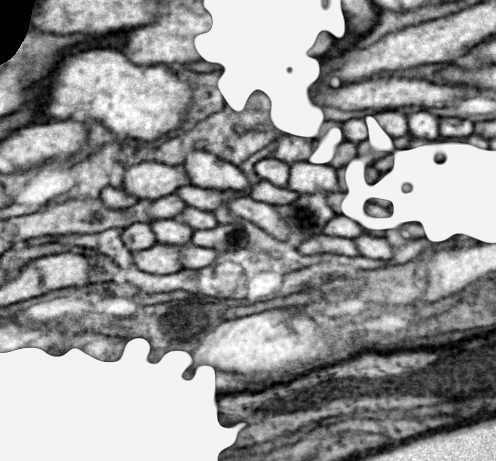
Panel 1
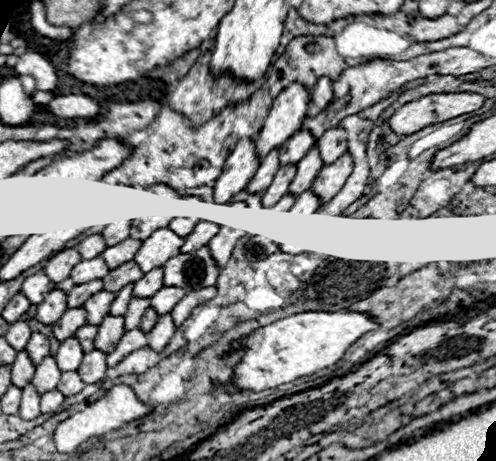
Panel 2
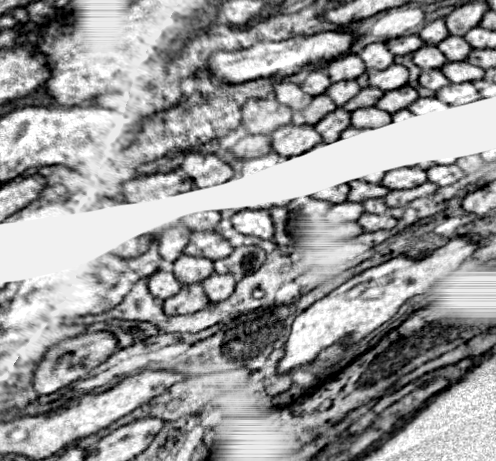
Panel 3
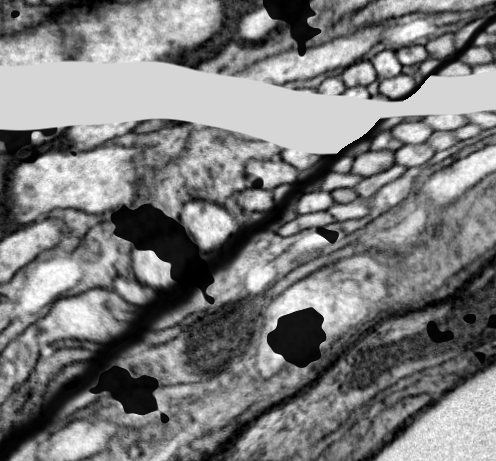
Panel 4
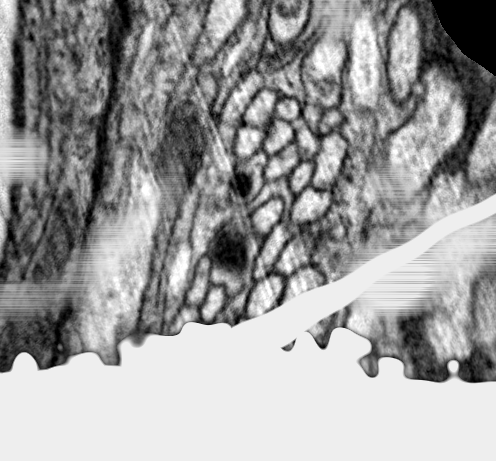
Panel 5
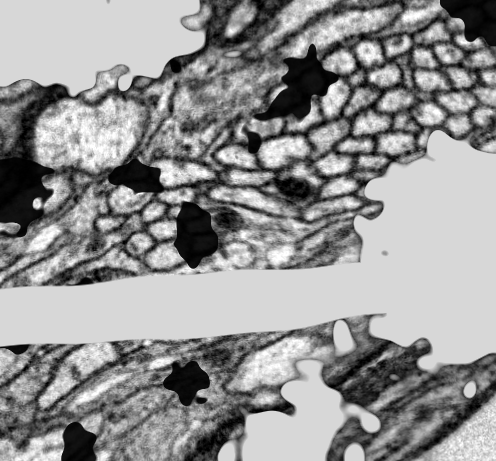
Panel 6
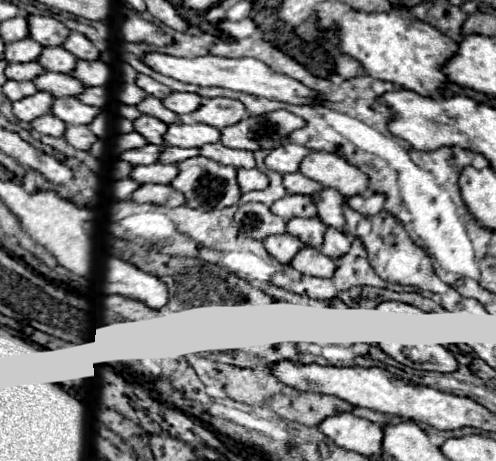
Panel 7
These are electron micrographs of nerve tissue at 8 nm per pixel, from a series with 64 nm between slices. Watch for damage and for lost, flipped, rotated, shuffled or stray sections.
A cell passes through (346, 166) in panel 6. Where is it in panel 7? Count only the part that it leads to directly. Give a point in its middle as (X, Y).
(172, 155)

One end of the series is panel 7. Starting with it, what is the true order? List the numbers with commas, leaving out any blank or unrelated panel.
7, 5, 3, 4, 2, 1, 6

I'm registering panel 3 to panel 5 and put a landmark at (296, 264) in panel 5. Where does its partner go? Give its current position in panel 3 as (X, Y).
(252, 137)

